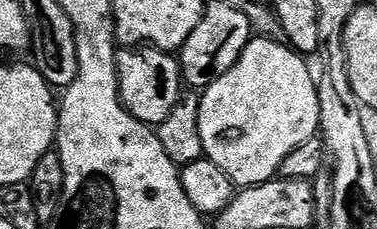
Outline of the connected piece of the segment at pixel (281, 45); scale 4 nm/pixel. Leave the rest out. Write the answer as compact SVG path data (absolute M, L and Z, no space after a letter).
M253 36L246 44L242 56L238 56L234 68L230 68L230 72L226 72L222 76L218 76L218 80L214 80L214 84L203 87L200 94L200 131L202 132L204 157L209 158L214 164L218 164L218 168L222 168L222 172L226 172L226 176L230 176L230 180L237 187L258 186L263 182L275 179L279 175L282 160L286 160L286 156L290 156L290 152L294 152L294 148L298 148L298 144L306 144L306 140L317 137L320 129L320 105L318 104L316 80L313 71L308 71L308 66L304 62L307 61L283 41L267 36Z

